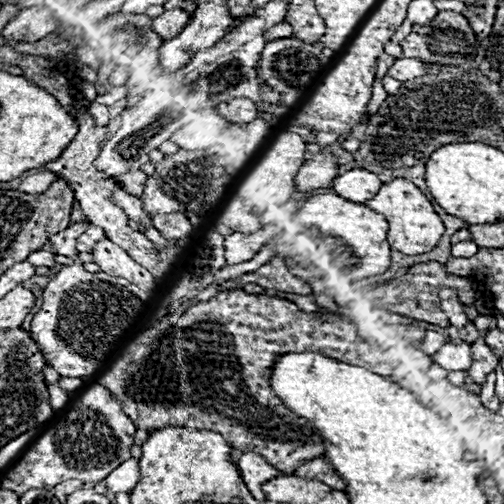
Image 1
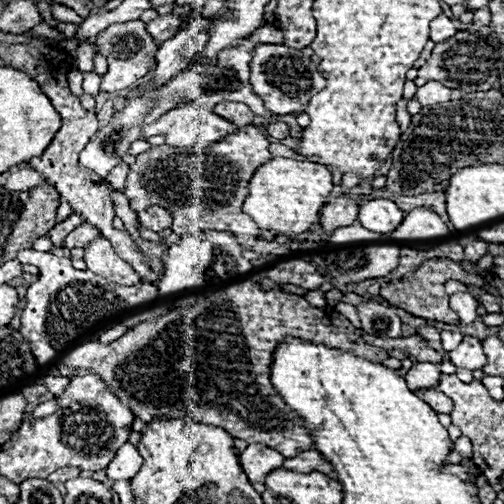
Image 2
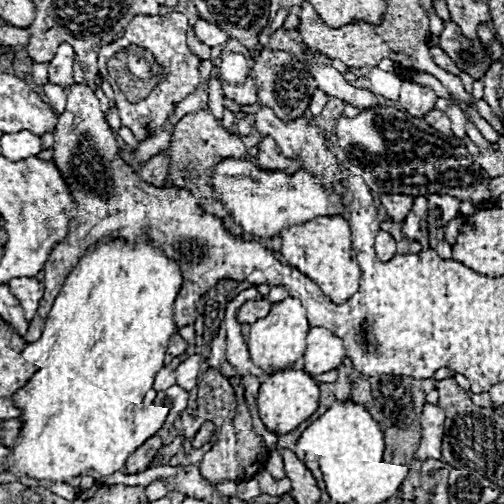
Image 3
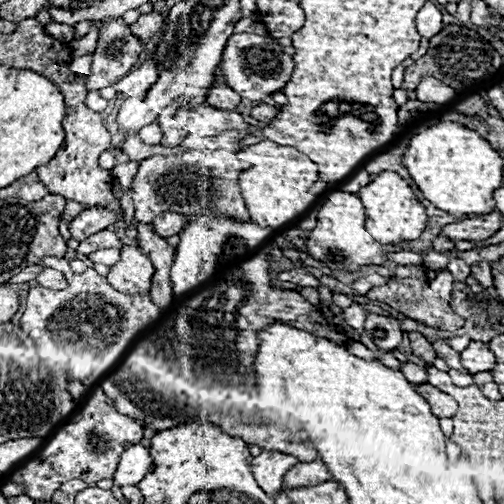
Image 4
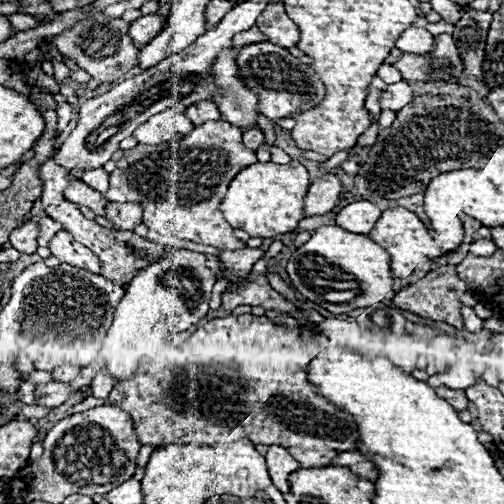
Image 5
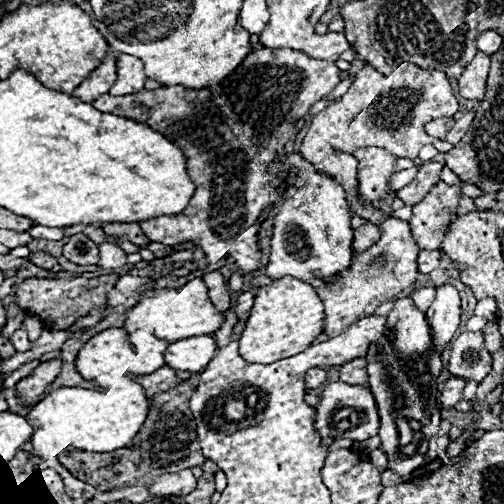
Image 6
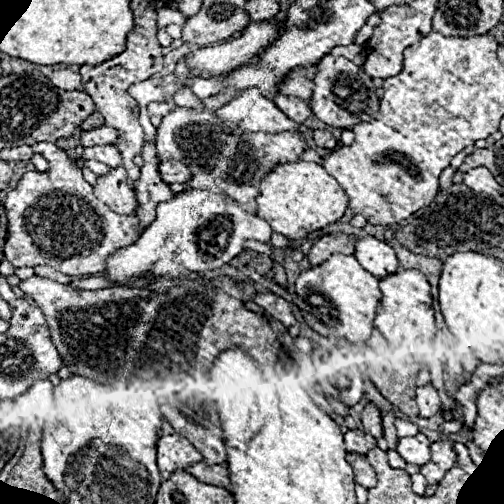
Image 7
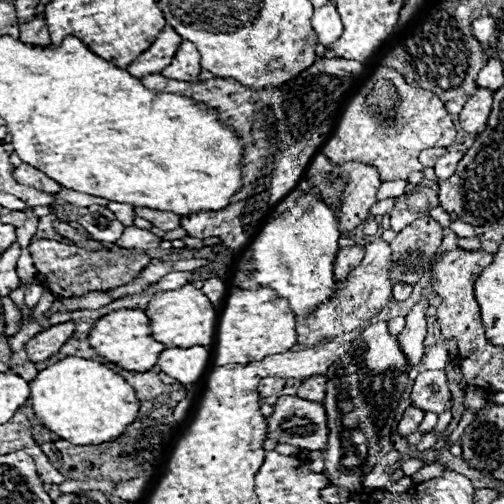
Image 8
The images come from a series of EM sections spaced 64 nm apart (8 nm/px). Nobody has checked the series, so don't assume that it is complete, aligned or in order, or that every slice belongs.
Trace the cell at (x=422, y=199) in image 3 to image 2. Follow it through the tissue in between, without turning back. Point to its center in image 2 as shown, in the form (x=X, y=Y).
(x=285, y=79)

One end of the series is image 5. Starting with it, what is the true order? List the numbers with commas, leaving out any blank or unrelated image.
5, 1, 2, 7, 4, 6, 8, 3

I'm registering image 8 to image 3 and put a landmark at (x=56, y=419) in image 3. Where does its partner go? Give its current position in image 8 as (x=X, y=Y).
(x=59, y=88)

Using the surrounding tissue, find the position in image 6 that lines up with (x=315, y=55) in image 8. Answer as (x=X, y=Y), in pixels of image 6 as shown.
(x=251, y=48)

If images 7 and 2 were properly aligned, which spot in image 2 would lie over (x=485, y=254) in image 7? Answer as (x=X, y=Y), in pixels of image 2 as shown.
(x=474, y=161)

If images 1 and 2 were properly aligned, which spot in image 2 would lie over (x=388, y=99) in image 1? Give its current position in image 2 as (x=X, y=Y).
(x=411, y=128)

